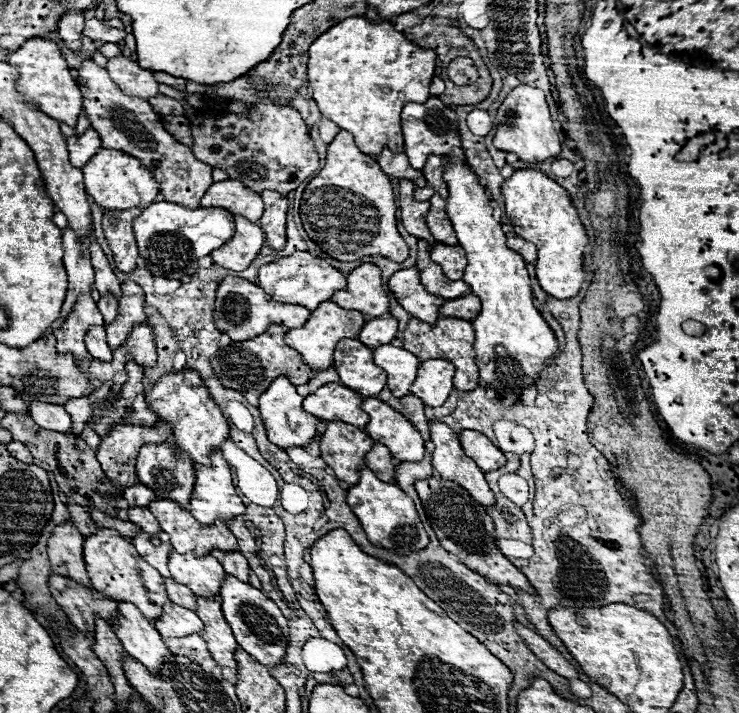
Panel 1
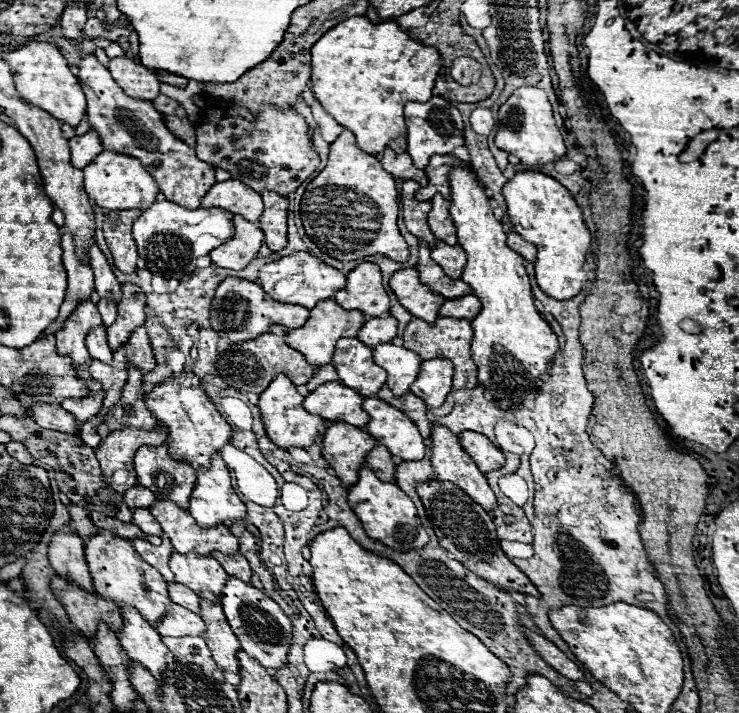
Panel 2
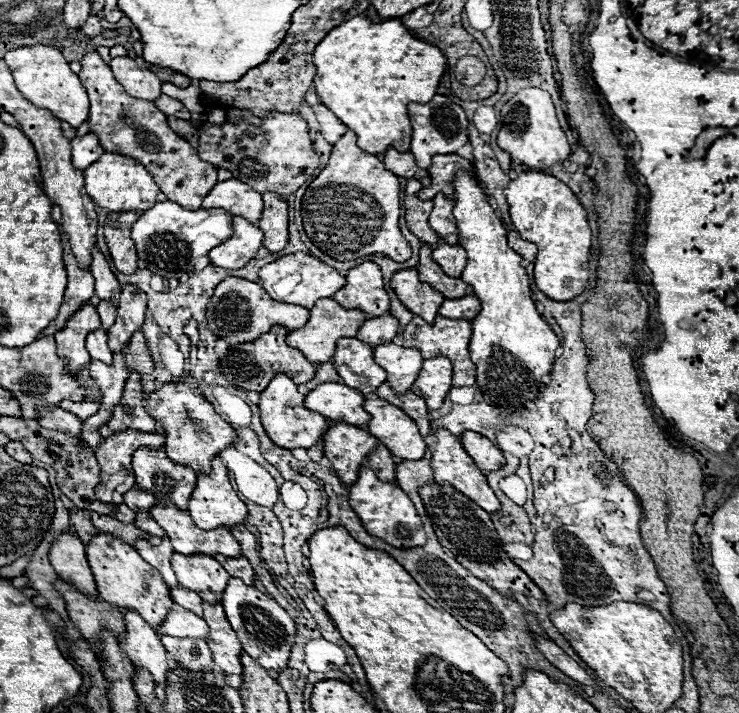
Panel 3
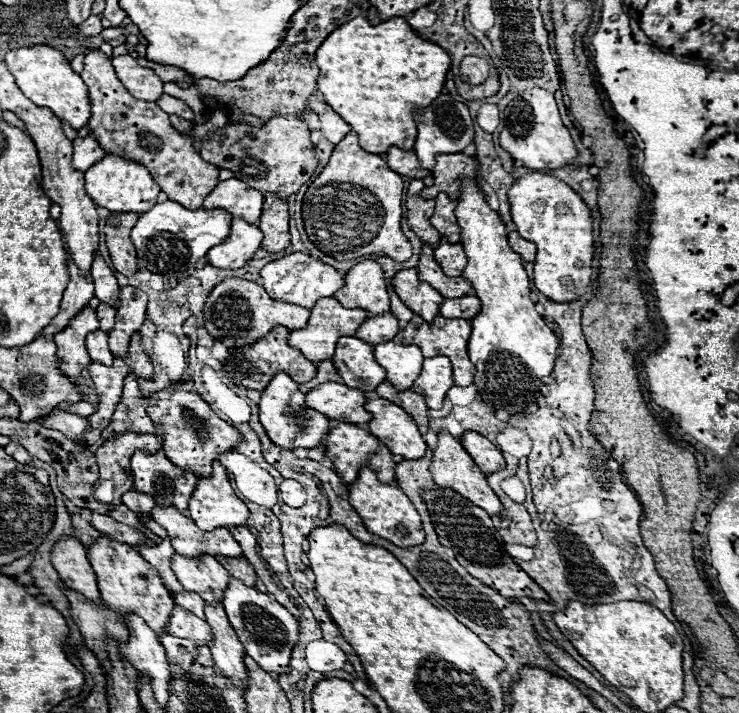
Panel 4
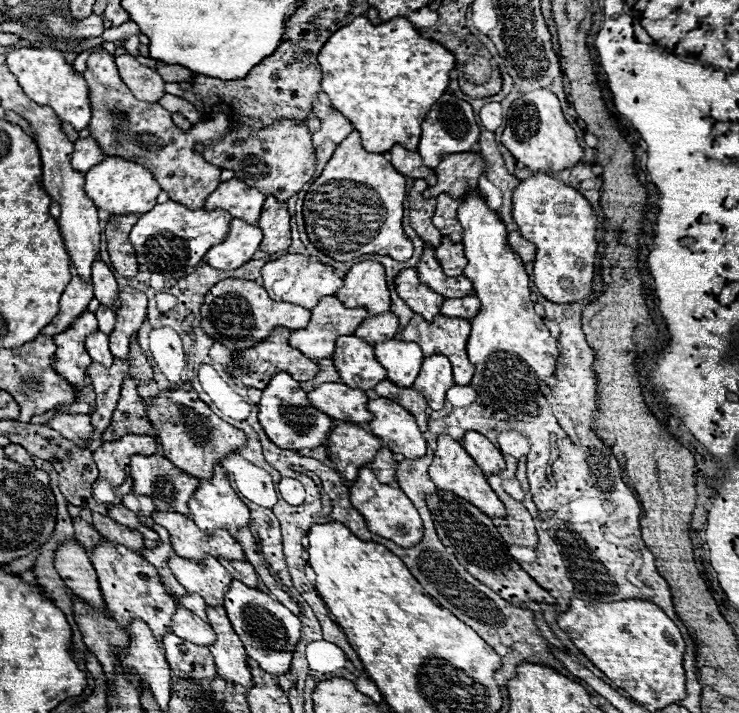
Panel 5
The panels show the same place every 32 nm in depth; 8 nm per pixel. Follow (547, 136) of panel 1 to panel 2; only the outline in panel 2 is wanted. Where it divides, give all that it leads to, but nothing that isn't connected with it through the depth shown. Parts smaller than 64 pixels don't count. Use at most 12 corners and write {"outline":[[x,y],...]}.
{"outline":[[522,86],[498,110],[494,144],[530,166],[564,158],[544,90]]}

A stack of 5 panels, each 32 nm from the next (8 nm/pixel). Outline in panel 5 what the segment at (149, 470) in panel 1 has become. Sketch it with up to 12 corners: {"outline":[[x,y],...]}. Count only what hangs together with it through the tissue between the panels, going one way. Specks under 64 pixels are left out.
{"outline":[[162,454],[132,456],[134,494],[188,514],[198,478]]}

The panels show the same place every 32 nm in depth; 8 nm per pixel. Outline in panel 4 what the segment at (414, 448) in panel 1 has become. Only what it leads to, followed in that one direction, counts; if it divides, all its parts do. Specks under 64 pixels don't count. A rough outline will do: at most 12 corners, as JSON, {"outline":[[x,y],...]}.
{"outline":[[384,398],[368,400],[370,434],[404,460],[426,442],[410,414]]}

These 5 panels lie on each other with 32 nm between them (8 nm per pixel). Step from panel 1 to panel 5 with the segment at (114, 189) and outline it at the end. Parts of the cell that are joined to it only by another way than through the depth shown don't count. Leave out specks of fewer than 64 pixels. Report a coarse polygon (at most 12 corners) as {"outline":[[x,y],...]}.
{"outline":[[106,156],[86,194],[110,214],[144,214],[162,188],[144,166]]}

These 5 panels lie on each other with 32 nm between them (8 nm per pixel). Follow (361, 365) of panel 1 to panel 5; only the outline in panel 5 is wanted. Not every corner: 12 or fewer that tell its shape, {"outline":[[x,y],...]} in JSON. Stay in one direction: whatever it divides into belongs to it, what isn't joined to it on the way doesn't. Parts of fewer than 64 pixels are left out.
{"outline":[[340,336],[332,360],[342,382],[374,390],[386,370],[374,346]]}

